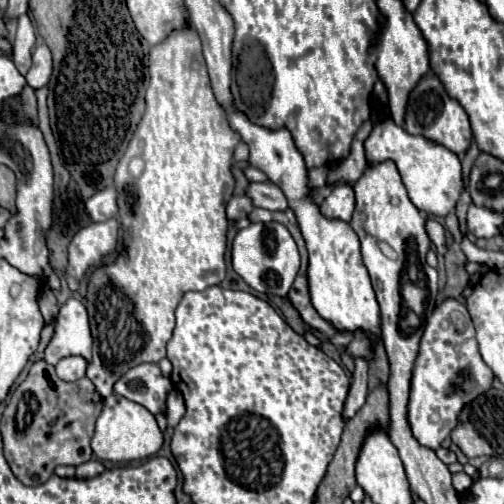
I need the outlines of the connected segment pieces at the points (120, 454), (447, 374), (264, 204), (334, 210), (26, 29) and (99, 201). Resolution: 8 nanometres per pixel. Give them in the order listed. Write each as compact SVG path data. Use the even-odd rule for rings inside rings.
M117 394L105 398L105 408L97 418L95 436L91 440L91 448L99 460L109 460L109 462L143 460L155 456L161 446L163 446L163 434L157 426L155 416L147 408Z
M445 300L443 306L439 306L427 320L419 342L419 352L413 364L409 402L407 402L407 420L413 438L421 446L437 450L441 442L455 428L459 410L467 402L471 402L471 398L483 394L483 390L487 390L491 382L493 382L493 374L479 354L475 328L471 326L467 308L457 300ZM443 320L449 322L447 328L441 326ZM455 320L463 320L465 328L457 330L453 324Z
M251 182L247 194L251 194L251 200L255 202L255 206L259 208L267 208L267 210L287 210L287 200L283 196L283 192L273 184L273 182Z
M347 184L335 186L331 194L321 202L321 212L327 218L339 218L349 222L353 210L355 210L355 192L353 192L353 186L347 186Z
M21 14L17 38L13 42L13 62L23 76L31 68L31 48L33 48L33 44L35 44L35 34L33 34L31 18L27 14Z
M105 188L101 192L97 192L95 196L91 196L85 202L87 214L91 216L93 222L105 222L117 216L119 208L117 208L117 190L115 188Z

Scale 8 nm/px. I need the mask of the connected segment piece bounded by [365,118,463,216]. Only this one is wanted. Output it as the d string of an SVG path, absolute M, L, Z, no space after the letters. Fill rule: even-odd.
M387 118L385 122L373 124L373 130L365 140L365 158L369 166L393 160L407 188L409 200L417 210L423 210L425 214L433 216L447 216L455 208L459 190L463 186L463 170L459 158L451 150L435 142L427 142L425 138L411 136L391 118Z

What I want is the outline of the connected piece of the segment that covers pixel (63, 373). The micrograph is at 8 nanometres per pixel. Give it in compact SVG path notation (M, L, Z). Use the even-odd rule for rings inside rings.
M67 356L55 366L55 372L65 382L77 382L79 378L85 376L85 370L87 370L87 360L83 356Z

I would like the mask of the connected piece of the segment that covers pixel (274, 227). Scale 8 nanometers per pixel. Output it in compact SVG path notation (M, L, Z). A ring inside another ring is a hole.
M253 222L247 228L243 228L233 242L233 270L257 292L261 294L273 294L281 298L289 298L289 290L293 286L293 280L299 272L299 250L291 236L291 232L279 224L279 222Z

